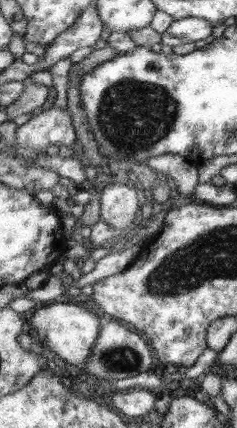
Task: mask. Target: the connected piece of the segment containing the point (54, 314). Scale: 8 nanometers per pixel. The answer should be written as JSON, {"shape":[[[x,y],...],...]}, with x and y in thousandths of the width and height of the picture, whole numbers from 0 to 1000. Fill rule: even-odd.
{"shape":[[[215,708],[156,720],[122,752],[152,790],[190,811],[228,818],[262,836],[270,855],[367,860],[367,836],[384,832],[384,818],[409,804],[430,769],[430,750],[405,738],[405,729],[380,729],[380,717],[304,708]]]}

